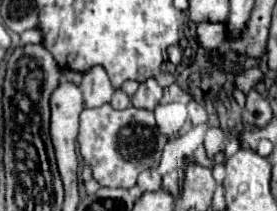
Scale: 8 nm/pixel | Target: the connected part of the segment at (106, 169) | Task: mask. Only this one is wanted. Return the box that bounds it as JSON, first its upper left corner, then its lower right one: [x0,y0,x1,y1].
[77,105,167,189]

